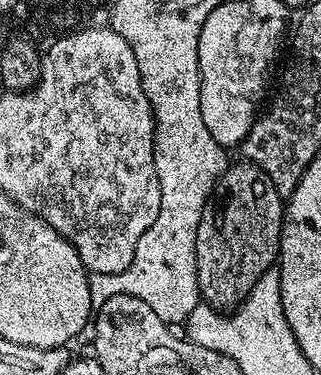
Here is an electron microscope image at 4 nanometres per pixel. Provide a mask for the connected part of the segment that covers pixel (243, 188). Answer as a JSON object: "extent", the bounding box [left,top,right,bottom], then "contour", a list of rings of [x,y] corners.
{"extent":[195,160,285,311],"contour":[[[242,160],[240,164],[230,164],[225,174],[218,179],[213,196],[207,199],[203,207],[199,231],[195,235],[197,282],[201,301],[222,311],[236,309],[247,299],[247,295],[265,272],[278,264],[281,251],[281,222],[285,219],[283,194],[273,185],[271,178],[252,161]]]}

